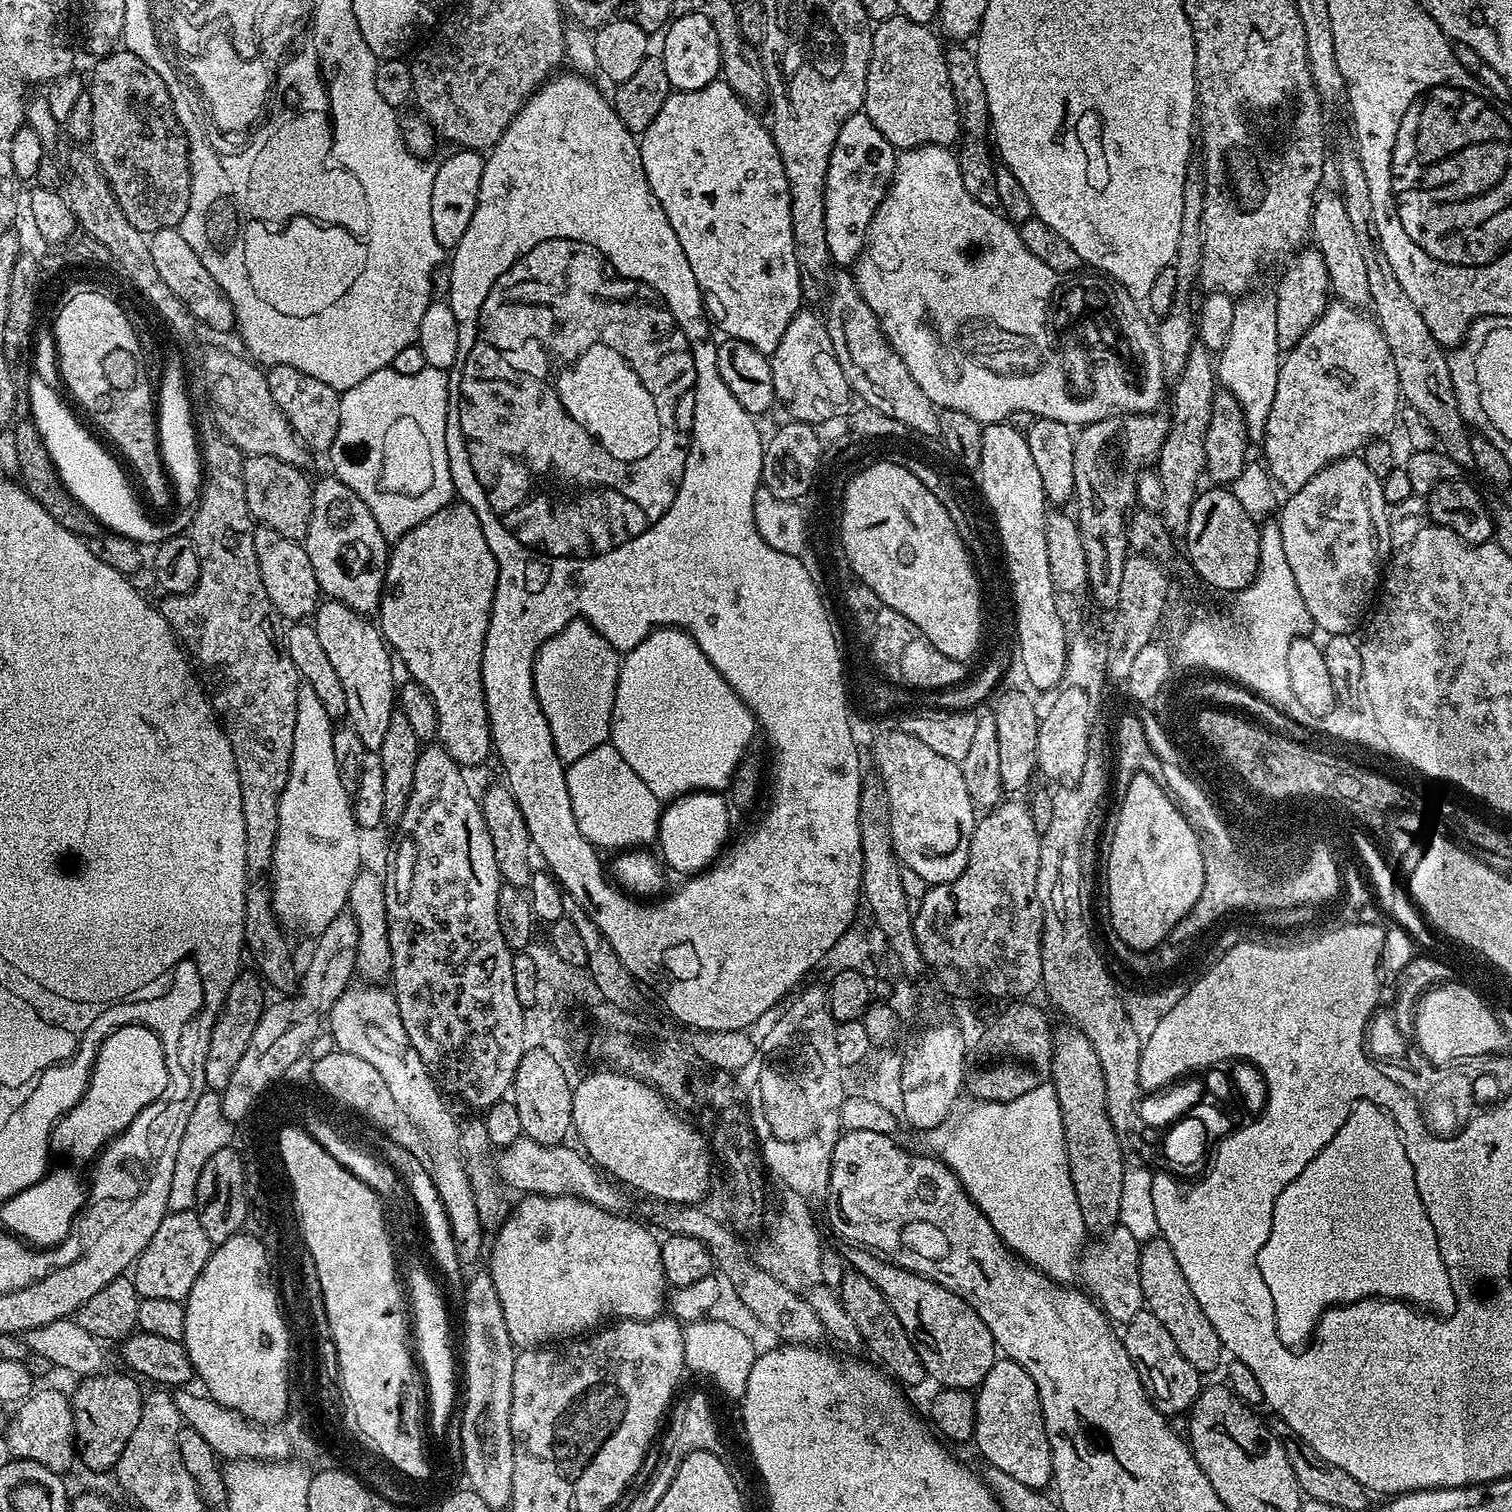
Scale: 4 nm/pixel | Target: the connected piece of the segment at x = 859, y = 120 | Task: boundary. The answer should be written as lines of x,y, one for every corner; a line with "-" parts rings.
863,111
856,112
842,126
826,174
826,246
830,246
833,265
852,266
860,257
870,222
892,185
897,155
897,149

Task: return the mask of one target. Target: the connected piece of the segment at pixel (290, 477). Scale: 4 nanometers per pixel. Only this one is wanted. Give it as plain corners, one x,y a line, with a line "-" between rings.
248,456
244,461
244,485
246,504
257,525
278,530
282,538
303,542
308,537
312,521
313,481
303,476
304,472
293,464
277,457

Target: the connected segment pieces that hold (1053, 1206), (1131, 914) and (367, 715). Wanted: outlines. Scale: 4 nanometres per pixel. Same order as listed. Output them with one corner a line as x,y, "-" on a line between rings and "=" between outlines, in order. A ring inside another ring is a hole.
1051,1082
1039,1084
1034,1090
1022,1094
1013,1100
986,1100
983,1102
972,1102
972,1105
961,1114
957,1115
951,1122
945,1122
939,1128
931,1129
932,1136
931,1151
946,1165
950,1171
962,1182
966,1194
982,1210
994,1226
994,1230
1002,1238
1002,1242
1010,1251
1016,1253
1021,1260
1037,1268
1039,1272
1045,1272
1051,1280
1057,1282
1068,1282
1068,1280
1077,1275
1078,1257
1085,1247
1086,1229
1082,1222
1082,1210
1078,1210
1078,1198
1074,1195
1074,1182
1070,1182
1070,1166
1068,1165
1068,1155
1064,1145
1064,1127
1062,1126
1062,1110
1058,1106
1058,1094
1054,1090
=
1142,778
1132,784
1132,791
1126,793
1126,798
1116,812
1116,825
1108,844
1108,916
1116,931
1115,939
1129,949
1147,950
1163,945
1199,901
1204,880
1203,850
1196,829
1167,791
1157,790
1156,784
=
325,599
316,609
314,623
318,639
330,657
334,670
338,670
338,678
342,678
342,690
346,690
346,717
347,723
356,731
358,738
362,738
362,746
370,752
379,752
382,742
385,741
386,730
389,729
391,714
398,708
398,679
392,673
394,656
390,651
383,632
375,623
372,624
367,615
350,610
340,600

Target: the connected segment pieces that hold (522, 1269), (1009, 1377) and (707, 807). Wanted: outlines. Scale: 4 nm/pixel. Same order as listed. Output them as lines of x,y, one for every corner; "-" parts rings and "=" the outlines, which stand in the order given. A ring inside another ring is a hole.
528,1194
521,1200
524,1201
513,1212
511,1209
507,1213
504,1223
495,1233
492,1261
486,1265
486,1271
494,1282
494,1290
498,1292
502,1318
506,1318
506,1330
510,1330
510,1338
517,1349
564,1342
613,1318
653,1320
661,1315
666,1304
661,1241
656,1240
655,1234
646,1225
616,1216
620,1214
579,1200
577,1196
=
1007,1358
997,1359
995,1364
990,1366
986,1378
982,1381
976,1397
976,1434
974,1445
985,1456
987,1463
1005,1474
1010,1474
1017,1482
1032,1489
1044,1490
1053,1483
1052,1478
1052,1455
1044,1429
1044,1419
1040,1409
1038,1390
1034,1386
1034,1378
1018,1366
1018,1362
=
714,792
688,793
677,797
661,811
656,840
663,854
661,857
670,870
672,868
681,876
698,874
718,858
716,856
719,851
723,851
729,839
730,806
727,799
722,797
721,793

